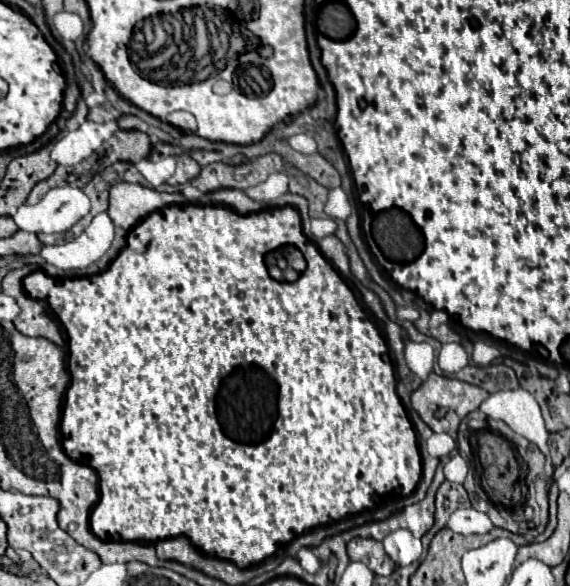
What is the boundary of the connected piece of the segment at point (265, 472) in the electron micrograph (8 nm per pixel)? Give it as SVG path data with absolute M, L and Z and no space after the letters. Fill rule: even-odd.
M172 204L142 218L128 232L128 244L102 274L94 278L82 276L60 280L36 270L26 276L24 290L36 300L50 298L50 308L62 320L68 336L70 386L66 390L60 426L62 448L74 462L94 468L100 476L100 500L90 516L90 528L100 540L116 542L122 538L128 542L156 542L186 536L196 550L248 568L272 556L282 544L288 544L310 528L348 514L376 510L384 504L384 498L410 496L422 476L417 435L396 394L396 376L388 356L388 344L334 264L304 236L296 208L282 206L234 214L232 208L220 204ZM272 254L274 276L268 270L268 256Z

